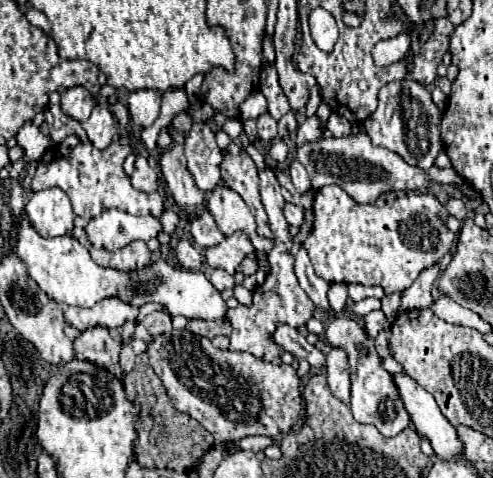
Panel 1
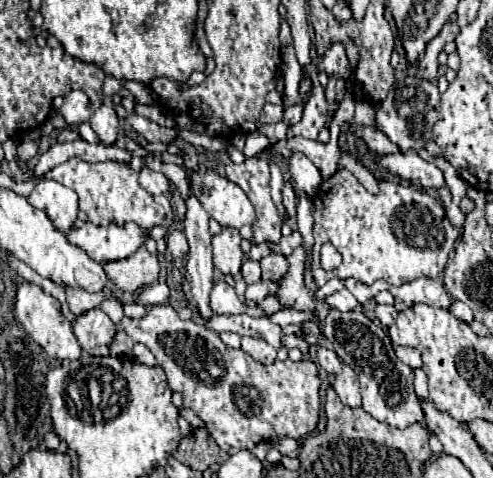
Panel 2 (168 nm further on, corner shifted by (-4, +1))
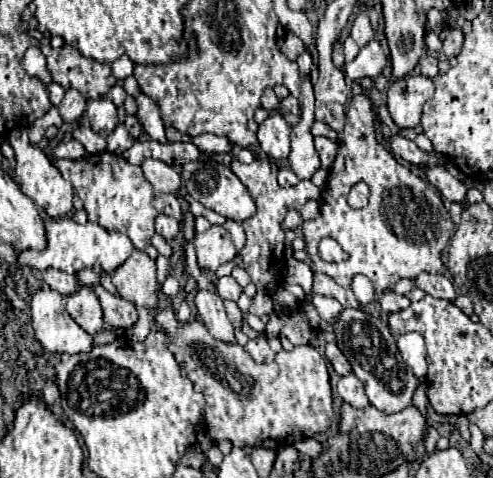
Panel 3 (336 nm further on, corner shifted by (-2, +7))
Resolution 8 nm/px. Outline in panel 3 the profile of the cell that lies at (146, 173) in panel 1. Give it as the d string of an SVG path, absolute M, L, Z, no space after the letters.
M145 159L145 163L141 165L145 179L153 185L155 191L161 193L177 193L181 187L181 175L177 173L177 169L165 165L159 159Z

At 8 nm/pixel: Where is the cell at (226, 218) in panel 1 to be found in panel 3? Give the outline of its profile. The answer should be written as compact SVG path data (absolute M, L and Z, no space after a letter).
M199 159L199 161L187 161L181 167L181 177L185 181L187 193L203 203L205 207L213 209L219 215L225 215L227 219L233 219L237 223L249 219L255 215L255 201L251 199L247 187L239 181L239 177L225 165L221 163L209 163L209 159Z

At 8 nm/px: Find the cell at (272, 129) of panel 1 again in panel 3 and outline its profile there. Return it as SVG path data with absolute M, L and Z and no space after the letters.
M265 89L265 91L263 91L263 95L261 95L261 105L263 105L263 109L267 109L267 111L275 111L275 109L277 109L279 99L275 97L273 89Z

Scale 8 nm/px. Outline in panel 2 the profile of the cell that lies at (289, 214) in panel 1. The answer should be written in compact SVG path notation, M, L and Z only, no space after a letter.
M287 181L287 183L283 185L283 205L285 205L289 217L295 217L295 201L297 201L295 187L293 187L291 181Z

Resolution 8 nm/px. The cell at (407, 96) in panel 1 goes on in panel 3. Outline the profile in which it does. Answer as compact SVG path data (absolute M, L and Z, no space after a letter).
M405 75L391 83L387 107L399 129L415 129L421 123L423 105L433 97L435 87L429 77Z

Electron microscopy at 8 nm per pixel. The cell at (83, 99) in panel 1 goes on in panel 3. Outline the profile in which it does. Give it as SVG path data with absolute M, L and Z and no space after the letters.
M67 89L65 97L63 97L61 105L59 105L59 113L61 113L65 123L77 123L81 119L81 115L83 115L85 107L87 107L85 97L77 89Z

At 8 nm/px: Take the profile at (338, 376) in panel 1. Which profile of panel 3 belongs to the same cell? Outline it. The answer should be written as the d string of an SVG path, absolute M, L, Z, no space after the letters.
M351 371L349 375L341 377L339 383L337 383L337 393L341 395L341 399L345 403L349 403L351 407L355 409L361 409L361 407L367 407L369 401L367 401L367 395L363 391L363 383L355 377L355 373Z

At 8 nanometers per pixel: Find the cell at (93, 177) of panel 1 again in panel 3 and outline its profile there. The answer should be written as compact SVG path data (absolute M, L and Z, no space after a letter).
M101 153L91 155L81 161L71 159L57 159L55 167L61 171L61 175L73 183L77 197L83 201L85 211L91 221L99 223L107 231L121 231L127 233L135 249L145 251L145 247L151 243L149 239L155 233L155 217L157 215L169 215L177 221L181 221L181 205L175 195L163 195L153 190L149 181L143 177L141 167L131 165L119 155Z

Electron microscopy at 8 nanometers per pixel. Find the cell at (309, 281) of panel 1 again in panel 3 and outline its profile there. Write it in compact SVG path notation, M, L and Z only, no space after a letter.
M347 307L335 319L333 331L337 337L337 347L343 351L343 355L351 363L353 373L359 377L359 381L363 381L365 393L373 407L391 415L391 413L399 413L413 405L413 395L415 395L419 381L409 369L409 365L405 365L405 361L401 359L397 351L397 343L393 335L389 333L389 327L385 321L361 309Z

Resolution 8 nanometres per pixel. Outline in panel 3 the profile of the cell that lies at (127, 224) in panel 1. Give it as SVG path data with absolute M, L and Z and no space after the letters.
M59 217L59 219L45 219L47 225L47 249L43 253L35 251L23 251L17 255L17 265L27 265L39 271L45 271L49 267L65 271L65 273L75 273L85 267L101 265L103 271L111 273L111 269L117 269L135 249L131 239L125 233L109 233L97 223L87 221L85 225L75 223L71 217Z

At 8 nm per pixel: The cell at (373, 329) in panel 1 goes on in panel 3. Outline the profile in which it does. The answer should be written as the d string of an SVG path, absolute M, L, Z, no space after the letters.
M385 291L383 297L379 299L379 305L385 313L397 313L401 309L405 309L409 305L409 299L405 295L397 295L397 293L391 293L391 291Z

